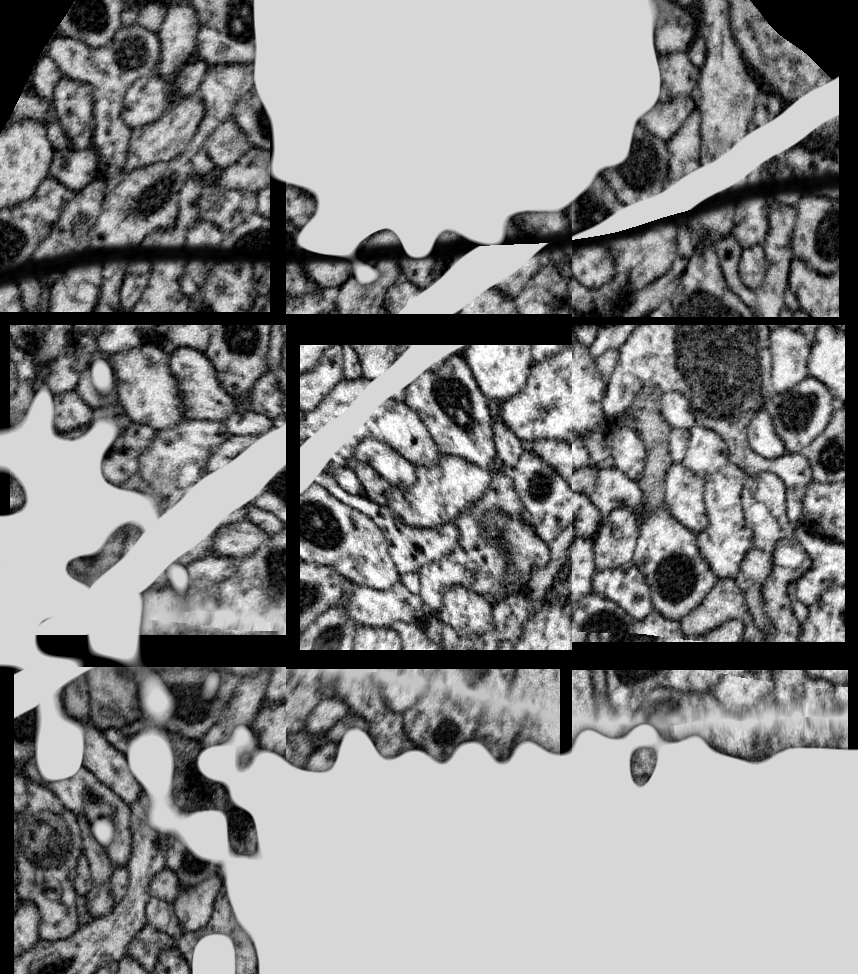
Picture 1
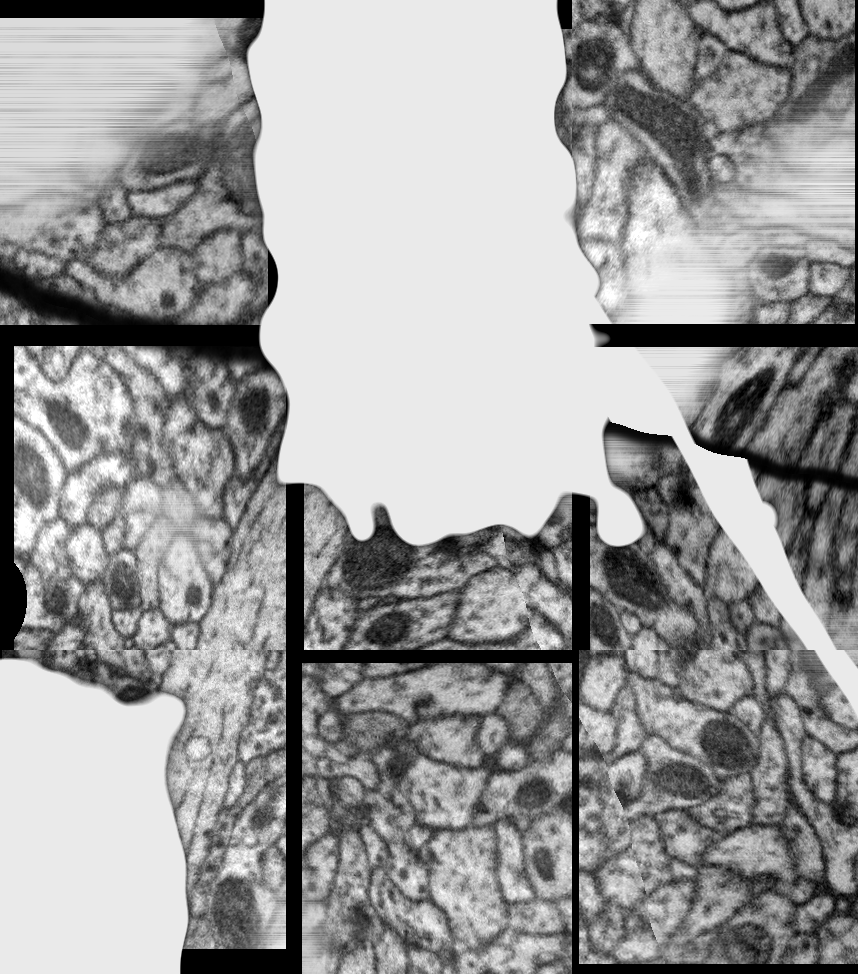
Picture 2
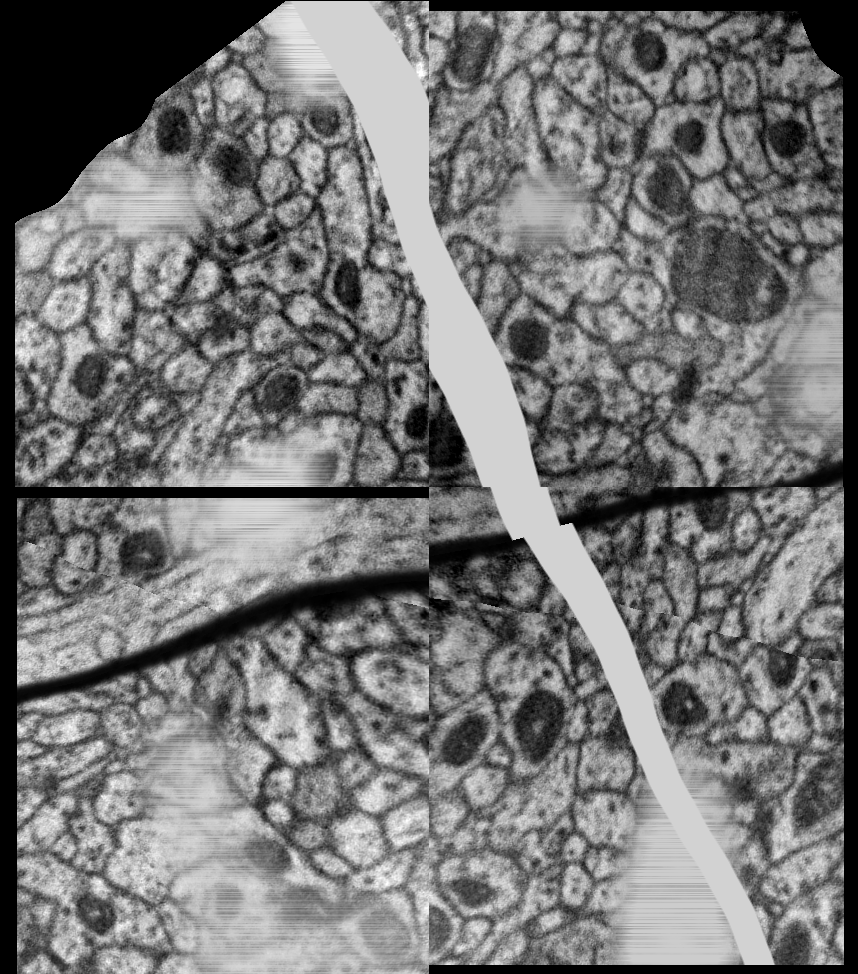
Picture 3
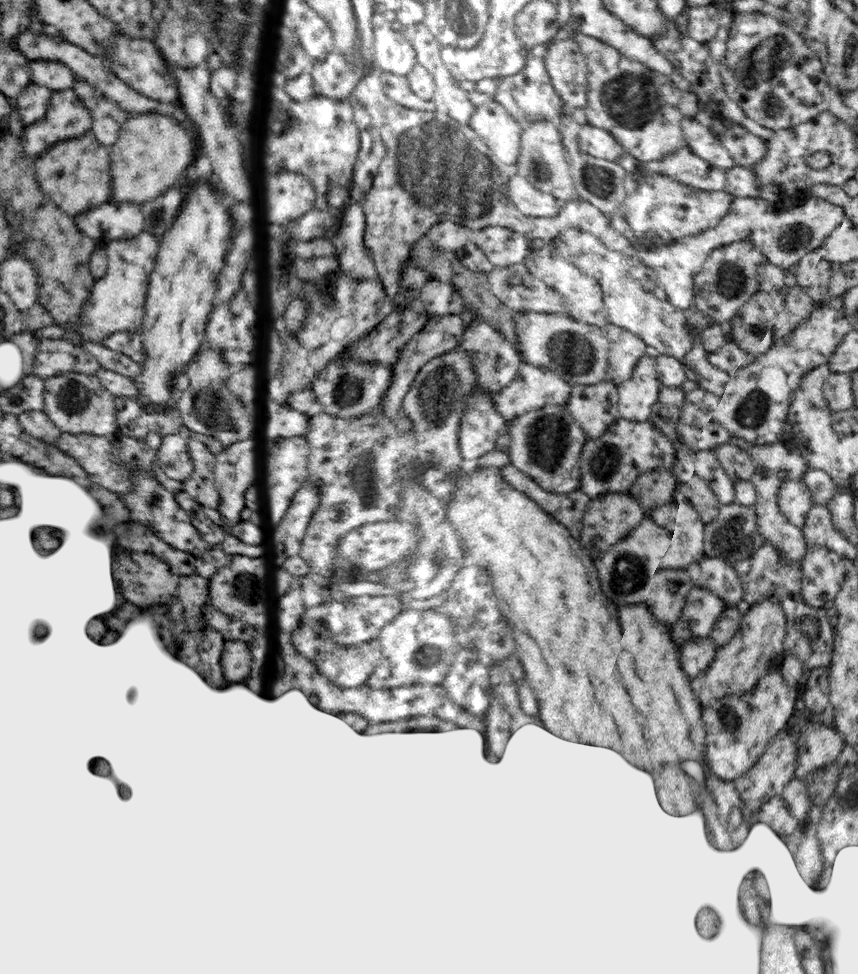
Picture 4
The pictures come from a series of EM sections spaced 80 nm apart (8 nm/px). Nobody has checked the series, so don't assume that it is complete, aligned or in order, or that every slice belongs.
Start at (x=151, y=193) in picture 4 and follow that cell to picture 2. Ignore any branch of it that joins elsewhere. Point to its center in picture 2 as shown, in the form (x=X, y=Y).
(x=663, y=39)

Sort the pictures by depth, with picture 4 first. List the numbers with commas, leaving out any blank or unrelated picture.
4, 1, 3, 2

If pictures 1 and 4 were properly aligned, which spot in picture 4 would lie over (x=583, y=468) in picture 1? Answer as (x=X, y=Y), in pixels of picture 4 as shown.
(x=418, y=346)

